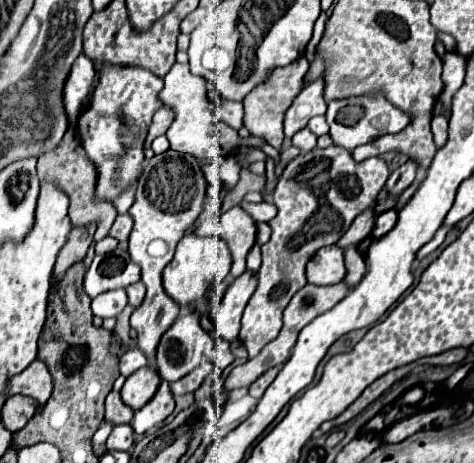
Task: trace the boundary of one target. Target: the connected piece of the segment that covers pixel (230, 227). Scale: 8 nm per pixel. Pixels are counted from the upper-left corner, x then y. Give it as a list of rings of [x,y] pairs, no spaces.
[[[233,206],[231,210],[223,212],[219,216],[219,222],[221,222],[221,228],[217,234],[227,242],[233,258],[227,280],[235,280],[235,276],[245,272],[245,256],[255,244],[257,226],[241,206]]]

